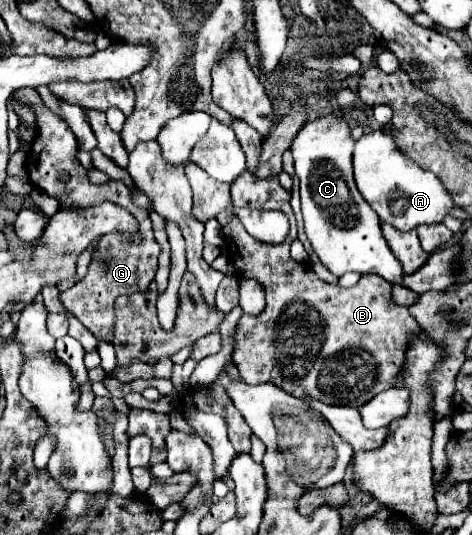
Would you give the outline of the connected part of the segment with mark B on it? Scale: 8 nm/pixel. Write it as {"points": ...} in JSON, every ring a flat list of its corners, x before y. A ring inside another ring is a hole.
{"points":[[243,172,231,184,230,193,233,206,281,210,289,218,289,224,291,224,289,236,285,238,285,248,269,248,257,242,255,238,251,238,245,232,245,228,239,224,237,216,233,216,231,212,221,212,217,216,235,272,245,278,255,278,263,286,265,296,267,296,267,310,263,310,259,316,251,316,251,318,245,316,245,322,237,324,237,344,235,344,233,362,239,368,239,376,247,384,273,382,285,392,289,392,291,396,299,396,299,398,313,396,315,400,321,400,325,404,345,404,353,408,359,408,361,404,377,396,379,392,391,388,395,374,399,372,399,366,405,360,407,334,417,332,419,328,419,324,409,314,409,310,405,306,395,304,389,298,391,286,377,274,365,274,353,288,339,290,339,286,321,282,309,264,293,260,289,254,289,246,297,238,297,226,295,226,295,216,289,204,291,194,285,188,281,188,275,176,269,180,257,180,249,172]]}

